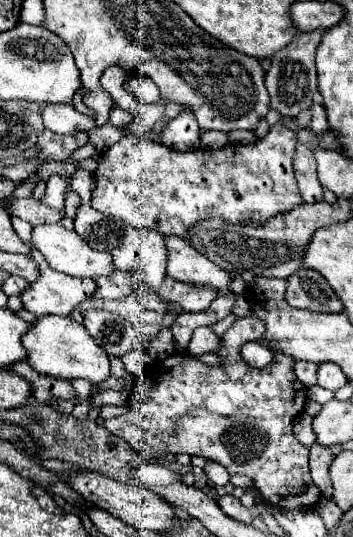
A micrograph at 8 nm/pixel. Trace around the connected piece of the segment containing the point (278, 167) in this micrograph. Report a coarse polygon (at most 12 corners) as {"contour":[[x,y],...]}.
{"contour":[[296,134],[176,152],[124,136],[90,204],[188,238],[302,202]]}

